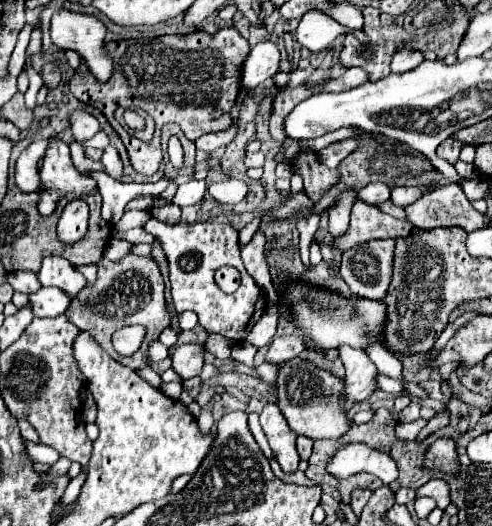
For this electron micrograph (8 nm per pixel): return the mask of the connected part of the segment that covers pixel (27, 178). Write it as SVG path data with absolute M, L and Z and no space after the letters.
M47 139L32 141L28 149L22 151L22 155L16 161L16 185L22 191L28 193L40 193L40 173L38 173L38 161L44 157L44 151L48 146Z

